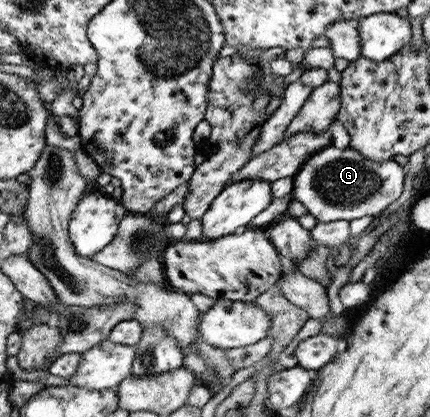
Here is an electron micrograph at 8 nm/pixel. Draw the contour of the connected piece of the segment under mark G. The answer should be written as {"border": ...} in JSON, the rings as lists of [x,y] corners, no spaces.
{"border":[[[331,144],[314,154],[299,169],[293,181],[292,198],[301,202],[318,222],[375,217],[401,196],[406,169],[394,159],[375,162],[367,160],[350,146],[337,149]]]}

